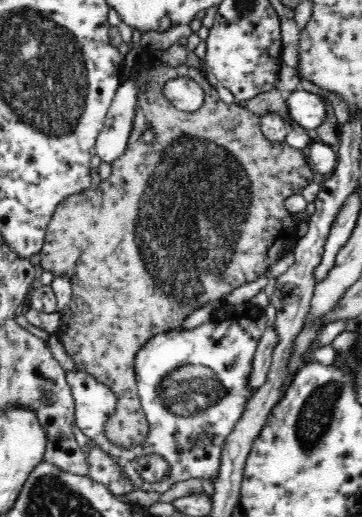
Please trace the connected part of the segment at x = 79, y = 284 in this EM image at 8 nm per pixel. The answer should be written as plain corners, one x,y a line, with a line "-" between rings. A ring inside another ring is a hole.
158,63
154,69
148,70
150,76
146,82
140,83
138,91
138,107
134,126
128,139
127,149
115,161
111,162
111,174
107,179
101,179
98,187
90,185
83,190
77,191
65,197
54,209
54,214
50,218
44,245
40,251
41,264
39,265
43,273
51,273
54,277
62,277
71,282
70,304
60,313
61,323
57,329
56,336
63,344
65,351
75,364
77,371
81,370
85,375
89,375
94,382
107,386
115,398
115,409
107,417
103,434
113,446
123,449
131,449
133,446
141,445
148,436
148,423
140,404
138,389
135,383
134,361
139,349
149,342
151,337
179,327
182,327
186,317
204,303
209,301
223,300
233,289
247,283
255,281
259,275
276,264
284,253
289,251
297,241
297,226
295,219
289,211
285,210
283,202
292,195
300,194
307,185
319,180
309,161
306,151
295,149
287,142
273,143
261,132
260,116
251,110
244,108
239,103
225,103
217,94
214,86
209,83
207,77
199,71
199,68
186,66
167,67
167,64
-
187,77
195,80
204,91
203,105
194,112
181,111
175,108
165,97
162,87
167,81
-
150,130
153,134
153,141
143,141
142,136
145,131

